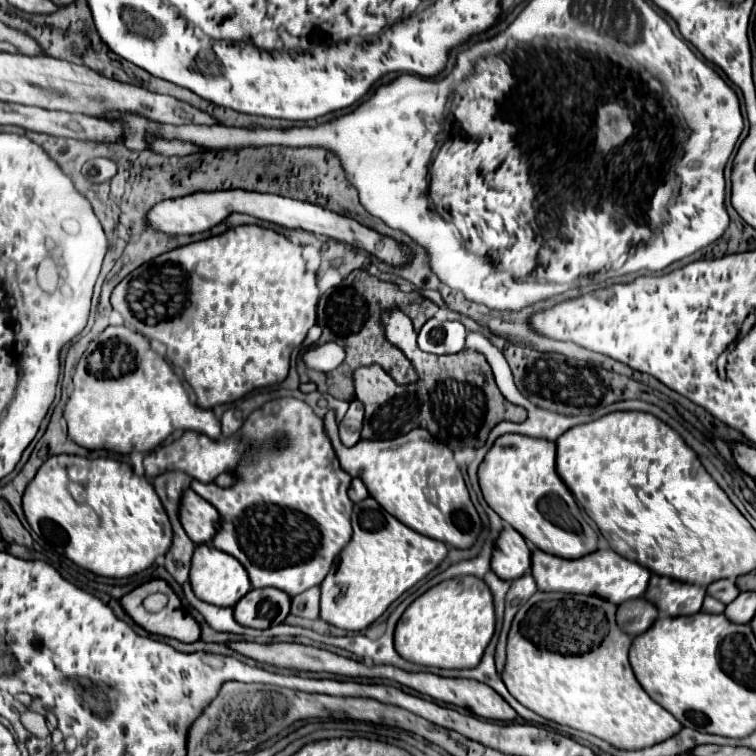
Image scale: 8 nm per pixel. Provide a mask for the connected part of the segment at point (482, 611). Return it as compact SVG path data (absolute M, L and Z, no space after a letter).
M461 575L445 579L419 595L395 627L397 653L417 665L439 669L471 669L479 665L495 631L493 597L483 579Z

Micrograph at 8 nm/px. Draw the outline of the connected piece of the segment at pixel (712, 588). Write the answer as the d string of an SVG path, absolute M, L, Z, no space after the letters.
M719 579L719 581L715 581L715 583L711 583L707 587L707 593L727 605L727 603L731 603L739 595L739 589L737 589L733 579Z

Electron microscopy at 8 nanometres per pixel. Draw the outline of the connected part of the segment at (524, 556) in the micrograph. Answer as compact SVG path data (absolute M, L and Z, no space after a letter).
M505 525L495 541L491 569L495 571L497 577L513 581L521 577L529 567L531 567L531 551L527 549L525 539L513 527Z

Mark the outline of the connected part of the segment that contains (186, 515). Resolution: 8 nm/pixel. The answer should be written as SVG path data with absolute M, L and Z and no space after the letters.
M187 489L187 493L183 491L181 505L179 505L179 519L183 529L187 531L187 537L195 545L209 543L221 525L215 507L203 501L193 489Z

